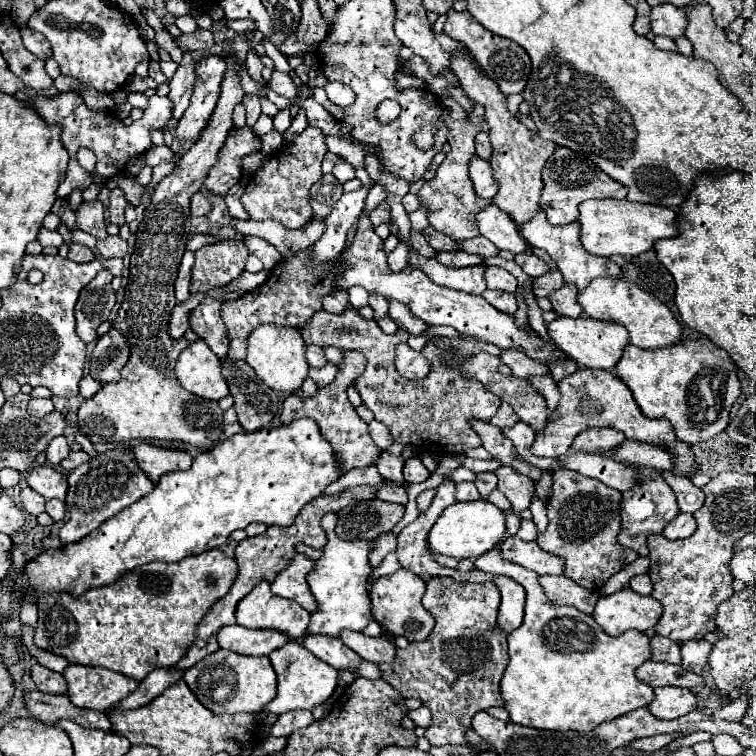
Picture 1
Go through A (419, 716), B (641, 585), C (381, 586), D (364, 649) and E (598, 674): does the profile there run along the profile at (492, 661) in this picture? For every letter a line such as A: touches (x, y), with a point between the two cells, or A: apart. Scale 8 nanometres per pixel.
A: touches (431, 715)
B: apart
C: touches (430, 614)
D: touches (390, 663)
E: touches (504, 671)

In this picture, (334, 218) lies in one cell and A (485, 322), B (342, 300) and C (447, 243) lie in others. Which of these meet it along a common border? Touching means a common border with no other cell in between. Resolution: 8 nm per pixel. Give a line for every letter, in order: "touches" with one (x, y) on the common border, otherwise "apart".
A: touches (326, 259)
B: apart
C: apart

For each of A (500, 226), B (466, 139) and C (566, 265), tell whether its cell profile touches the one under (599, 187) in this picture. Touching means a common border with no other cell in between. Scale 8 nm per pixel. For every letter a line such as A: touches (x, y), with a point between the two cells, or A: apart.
A: apart
B: apart
C: touches (553, 224)

